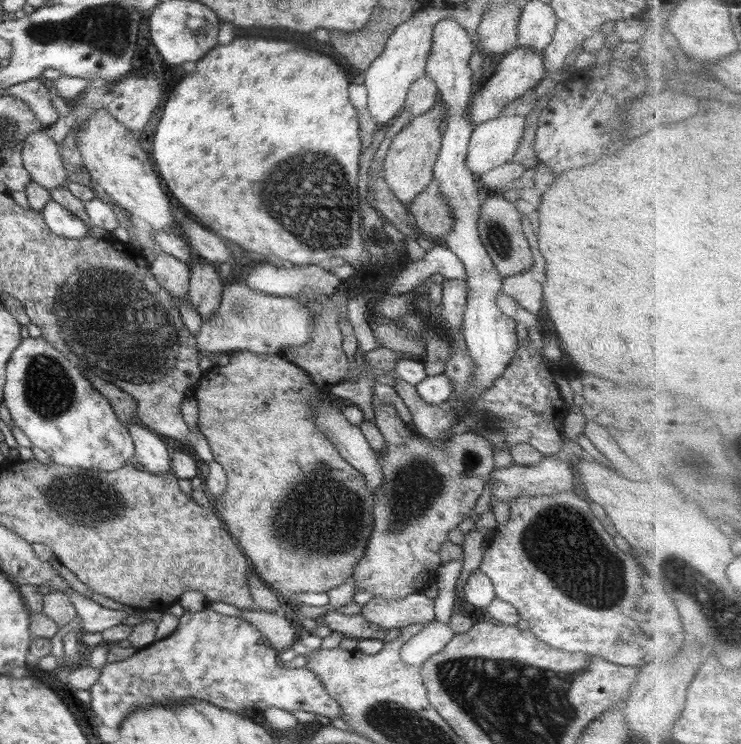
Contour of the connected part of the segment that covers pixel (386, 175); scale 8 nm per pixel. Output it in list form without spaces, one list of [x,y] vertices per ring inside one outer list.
[[[436,104],[426,113],[415,116],[406,126],[402,127],[390,142],[384,158],[383,179],[396,195],[396,198],[405,205],[424,192],[433,178],[433,166],[436,162],[442,138],[442,124],[445,117],[445,104]]]

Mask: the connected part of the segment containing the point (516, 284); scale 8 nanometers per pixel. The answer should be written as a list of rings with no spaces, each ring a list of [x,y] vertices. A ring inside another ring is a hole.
[[[524,271],[514,276],[506,276],[503,279],[501,292],[511,296],[532,314],[539,315],[542,308],[543,292],[542,283],[532,277],[532,271]]]

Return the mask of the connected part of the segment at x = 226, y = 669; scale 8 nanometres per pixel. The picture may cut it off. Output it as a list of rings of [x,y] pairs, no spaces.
[[[209,606],[200,612],[184,611],[179,618],[173,635],[154,641],[151,645],[137,650],[132,656],[122,661],[106,663],[100,669],[99,679],[88,689],[92,699],[92,710],[100,718],[102,724],[110,728],[118,728],[129,712],[152,704],[168,704],[168,702],[184,702],[188,698],[206,700],[208,704],[216,704],[230,712],[245,716],[245,710],[262,712],[275,706],[282,710],[304,710],[312,714],[321,714],[326,718],[341,718],[342,707],[326,692],[320,679],[306,667],[289,668],[278,665],[279,655],[275,648],[268,644],[258,644],[262,633],[258,632],[242,617],[226,616],[212,610]]]

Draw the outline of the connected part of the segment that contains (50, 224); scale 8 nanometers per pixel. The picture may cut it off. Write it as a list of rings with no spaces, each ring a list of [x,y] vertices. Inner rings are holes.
[[[52,198],[40,211],[44,223],[54,234],[64,238],[88,237],[88,226]]]

